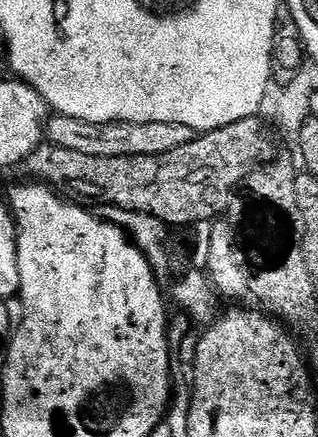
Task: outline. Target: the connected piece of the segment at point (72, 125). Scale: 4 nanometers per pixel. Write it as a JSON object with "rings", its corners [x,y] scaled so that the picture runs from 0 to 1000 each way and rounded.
{"rings":[[[176,261],[148,277],[142,309],[160,332],[230,341],[270,357],[509,355],[566,336],[604,314],[601,297],[579,286],[509,284],[497,270],[478,270],[472,279],[428,277],[296,281]]]}

